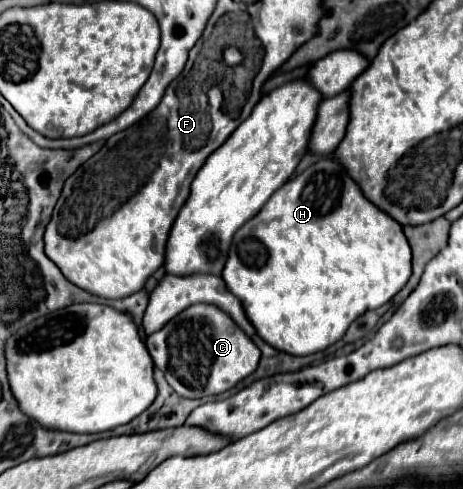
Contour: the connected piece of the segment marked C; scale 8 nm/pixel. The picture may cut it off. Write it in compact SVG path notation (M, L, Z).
M195 303L183 309L175 319L147 337L147 349L169 385L179 395L197 399L229 391L257 369L261 357L259 347L245 331L225 311L209 303Z

